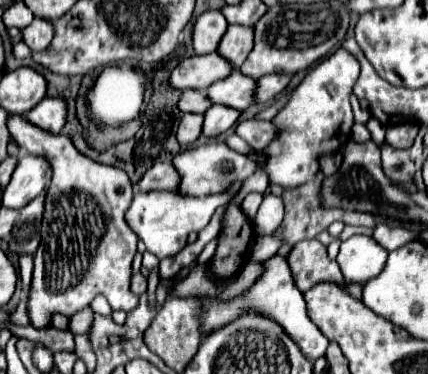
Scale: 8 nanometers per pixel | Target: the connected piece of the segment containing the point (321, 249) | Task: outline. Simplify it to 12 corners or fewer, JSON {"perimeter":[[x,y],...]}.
{"perimeter":[[318,239],[296,243],[288,255],[302,293],[344,279]]}

